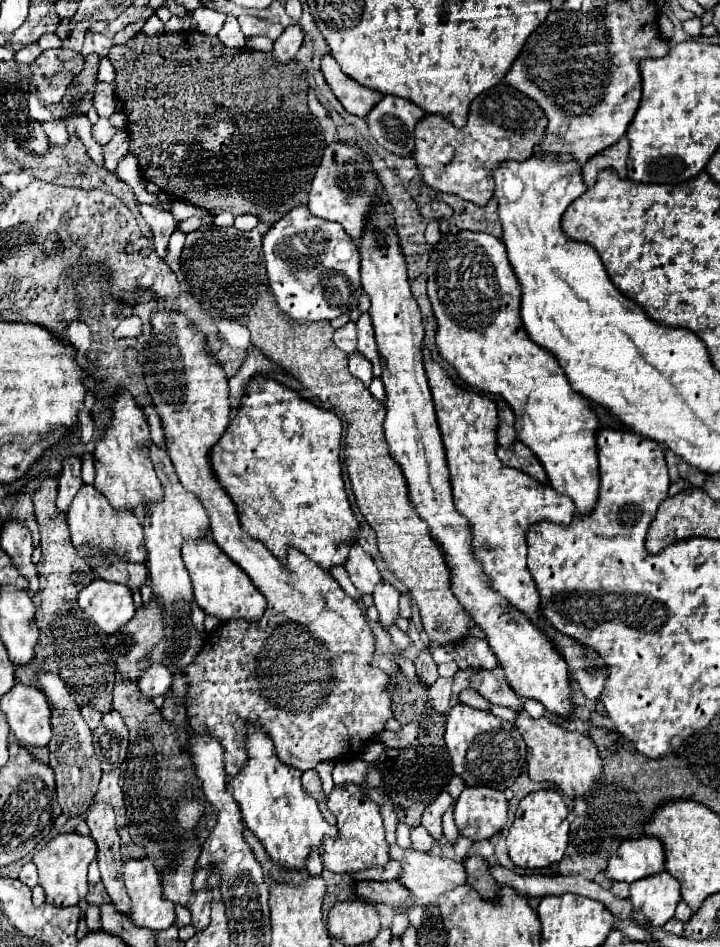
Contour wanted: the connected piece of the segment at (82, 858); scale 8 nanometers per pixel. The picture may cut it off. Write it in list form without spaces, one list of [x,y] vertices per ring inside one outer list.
[[[65,833],[53,837],[39,853],[33,855],[33,863],[39,871],[39,885],[47,893],[47,903],[57,907],[77,905],[81,897],[87,897],[87,867],[97,855],[97,845],[91,837],[79,833]]]

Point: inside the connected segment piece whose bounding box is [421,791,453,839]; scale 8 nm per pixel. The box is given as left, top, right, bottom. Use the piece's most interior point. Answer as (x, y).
(431, 819)

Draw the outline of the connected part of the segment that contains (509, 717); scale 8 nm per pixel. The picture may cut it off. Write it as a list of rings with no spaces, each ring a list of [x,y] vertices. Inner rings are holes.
[[[489,705],[489,711],[499,717],[499,719],[505,719],[505,721],[515,721],[515,711],[511,707],[499,707],[499,705]]]

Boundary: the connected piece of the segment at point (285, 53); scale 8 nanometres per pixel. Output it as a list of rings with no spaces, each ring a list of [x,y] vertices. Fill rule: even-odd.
[[[289,25],[287,29],[285,29],[285,33],[275,41],[275,47],[273,47],[273,57],[279,61],[279,63],[287,63],[287,61],[291,61],[295,55],[297,55],[297,51],[299,51],[299,47],[301,47],[301,43],[303,43],[303,29],[299,27],[299,25]]]

